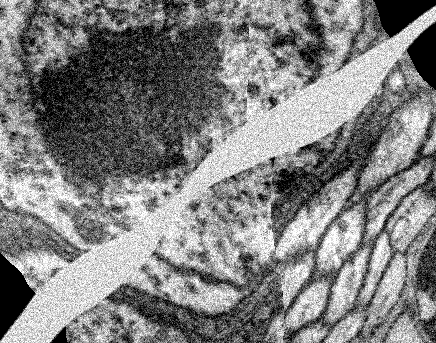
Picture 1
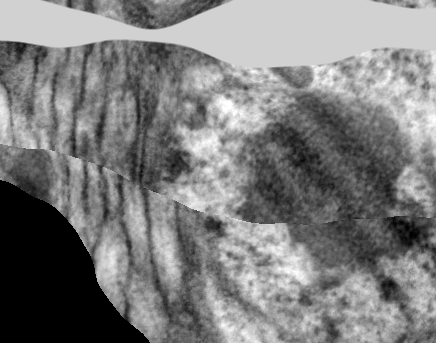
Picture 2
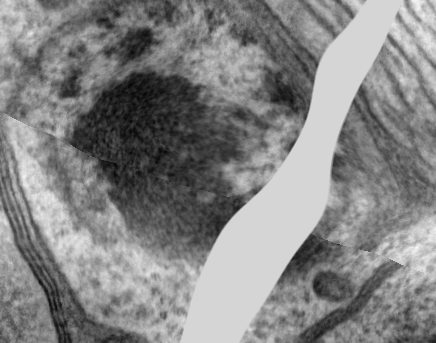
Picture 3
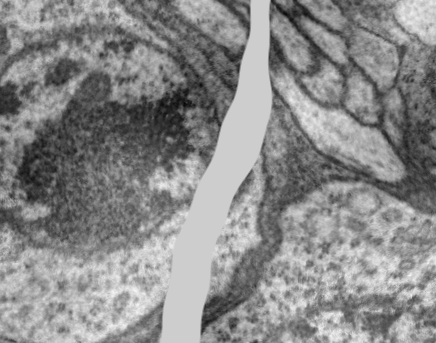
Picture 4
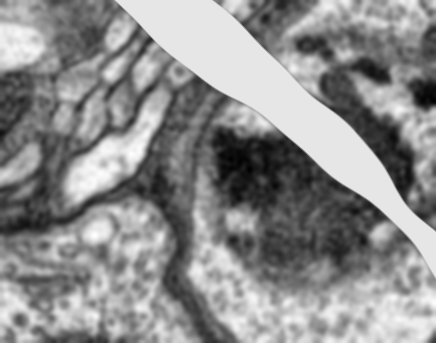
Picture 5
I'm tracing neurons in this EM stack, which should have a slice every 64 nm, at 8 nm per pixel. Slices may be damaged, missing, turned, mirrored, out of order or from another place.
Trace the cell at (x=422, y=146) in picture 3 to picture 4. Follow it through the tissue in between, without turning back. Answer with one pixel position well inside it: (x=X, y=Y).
(x=325, y=84)

